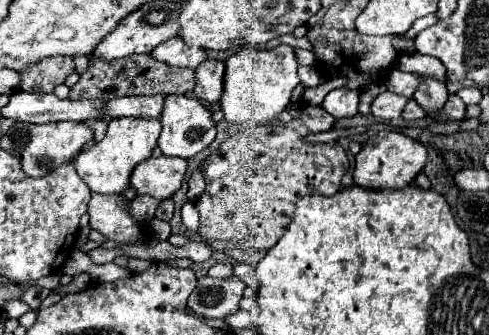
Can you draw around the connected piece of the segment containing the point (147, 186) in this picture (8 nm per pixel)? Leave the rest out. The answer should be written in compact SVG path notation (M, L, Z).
M171 156L149 158L133 170L129 184L137 194L147 194L165 200L179 190L185 170L187 162L183 158L171 158Z

